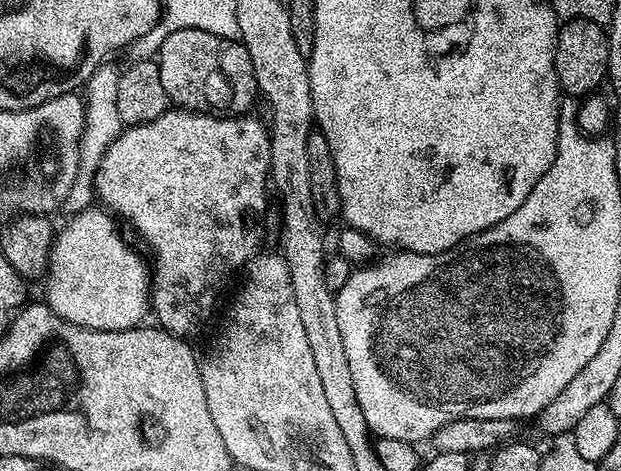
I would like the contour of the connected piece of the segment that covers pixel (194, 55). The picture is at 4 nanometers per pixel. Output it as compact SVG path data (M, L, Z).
M183 29L166 35L158 54L162 71L162 87L166 87L166 95L173 106L213 115L244 115L255 101L258 101L258 90L254 79L254 63L250 63L250 55L246 47L239 41L210 35L210 31Z

